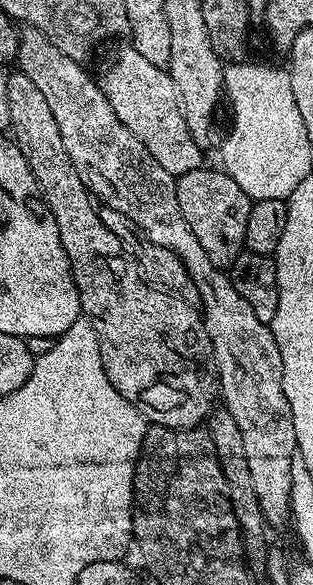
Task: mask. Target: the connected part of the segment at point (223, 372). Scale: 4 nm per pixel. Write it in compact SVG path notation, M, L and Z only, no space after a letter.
M30 26L20 31L18 71L33 78L34 84L41 89L45 102L49 102L49 110L53 110L53 118L57 118L57 130L61 130L61 142L65 142L65 154L69 154L81 182L92 197L106 207L125 214L125 218L129 218L139 227L142 239L157 246L165 246L165 250L173 250L173 254L181 258L185 270L189 270L189 278L193 278L193 284L198 288L203 325L213 346L215 368L219 371L221 400L227 412L233 414L237 427L241 429L241 439L245 441L245 458L249 461L253 490L257 494L261 514L272 529L286 525L291 514L293 458L297 455L297 449L293 414L289 410L289 402L283 389L281 350L277 350L277 338L273 338L271 325L261 322L257 314L253 314L249 302L245 302L245 298L237 294L230 275L224 269L213 266L209 254L205 254L201 242L197 242L193 230L189 230L189 222L185 222L181 206L177 202L176 177L162 168L161 162L157 162L157 158L153 158L153 154L149 154L142 142L117 118L117 114L113 114L92 73L90 76L73 57L66 56L47 35L46 31Z

